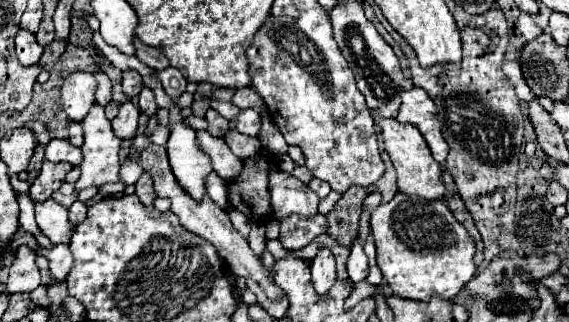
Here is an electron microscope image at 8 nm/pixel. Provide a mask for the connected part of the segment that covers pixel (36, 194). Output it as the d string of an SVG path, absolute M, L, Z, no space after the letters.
M44 160L38 178L36 178L34 184L30 186L30 196L32 196L32 200L36 200L36 202L48 200L50 194L52 194L54 190L58 190L58 186L62 184L62 180L64 180L64 176L66 176L66 172L68 172L70 168L72 168L72 166L66 164L66 162L54 164L54 162Z

